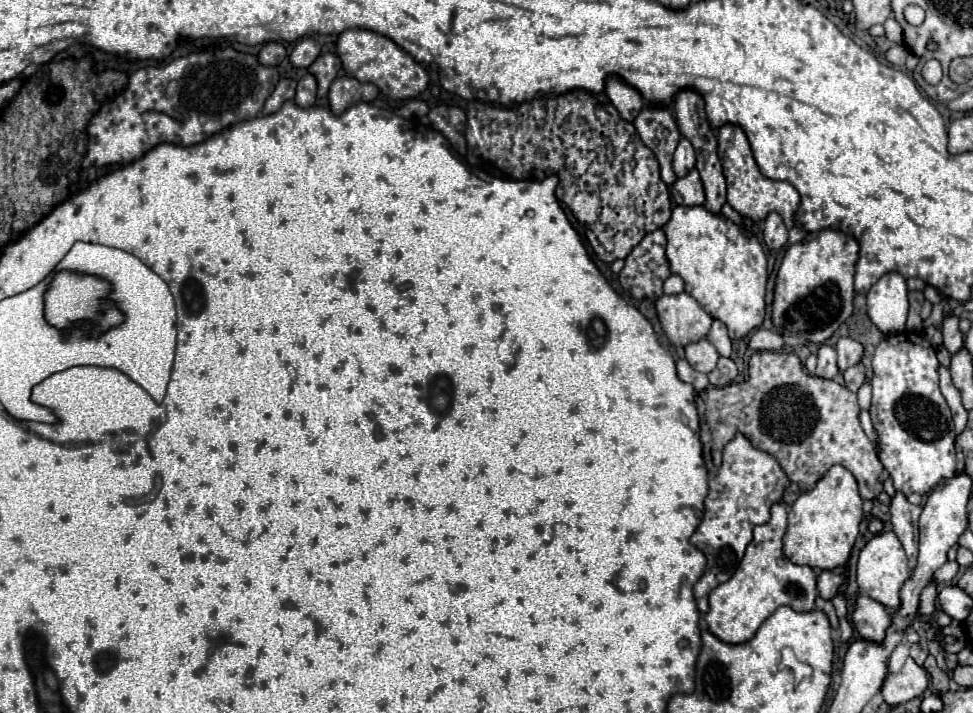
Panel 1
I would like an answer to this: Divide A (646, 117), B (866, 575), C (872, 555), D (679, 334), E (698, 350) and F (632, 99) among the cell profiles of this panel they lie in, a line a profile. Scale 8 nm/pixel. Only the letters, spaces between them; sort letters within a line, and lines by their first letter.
A
B C
D
E
F

